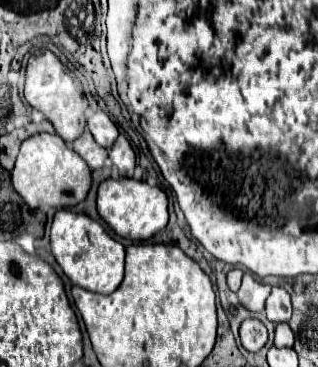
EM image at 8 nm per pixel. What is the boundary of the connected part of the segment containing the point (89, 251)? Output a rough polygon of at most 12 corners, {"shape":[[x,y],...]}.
{"shape":[[60,209],[50,245],[74,285],[102,295],[124,277],[124,245]]}

